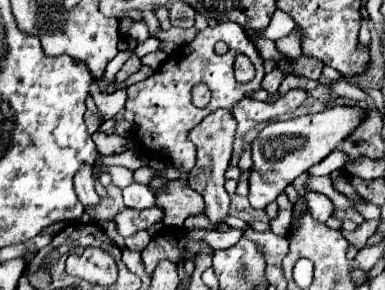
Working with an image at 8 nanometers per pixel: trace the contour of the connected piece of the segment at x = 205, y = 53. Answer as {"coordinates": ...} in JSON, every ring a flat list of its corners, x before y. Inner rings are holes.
{"coordinates":[[225,21,217,27,207,27,199,31,189,45,183,45,175,53,171,53,169,59,161,65,161,69,157,69,145,81,127,87,125,109,135,113,135,139,139,143,139,149,143,149,145,155,169,161,183,175,189,175,195,165,195,145,187,139,187,129,195,127,199,121,219,107,231,111,233,105,241,99,251,99,251,95,261,89,261,81,263,59,241,25],[217,41,227,43,229,51,225,55,219,55,215,51],[237,53,245,53,249,59,253,59,253,65,257,69,255,79,245,85,237,83,233,77,233,61],[197,83,205,83,211,89,211,103,205,109,197,109,191,101,191,89]]}

